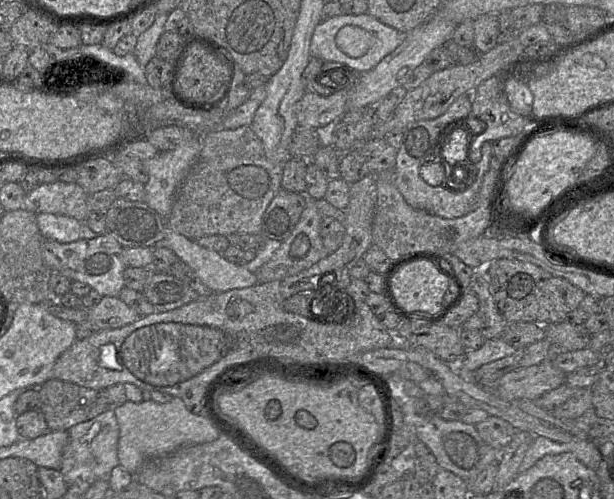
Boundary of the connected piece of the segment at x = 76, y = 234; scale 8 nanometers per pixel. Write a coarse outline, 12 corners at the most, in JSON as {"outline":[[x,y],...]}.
{"outline":[[38,213],[44,239],[80,239],[82,222],[70,216]]}

